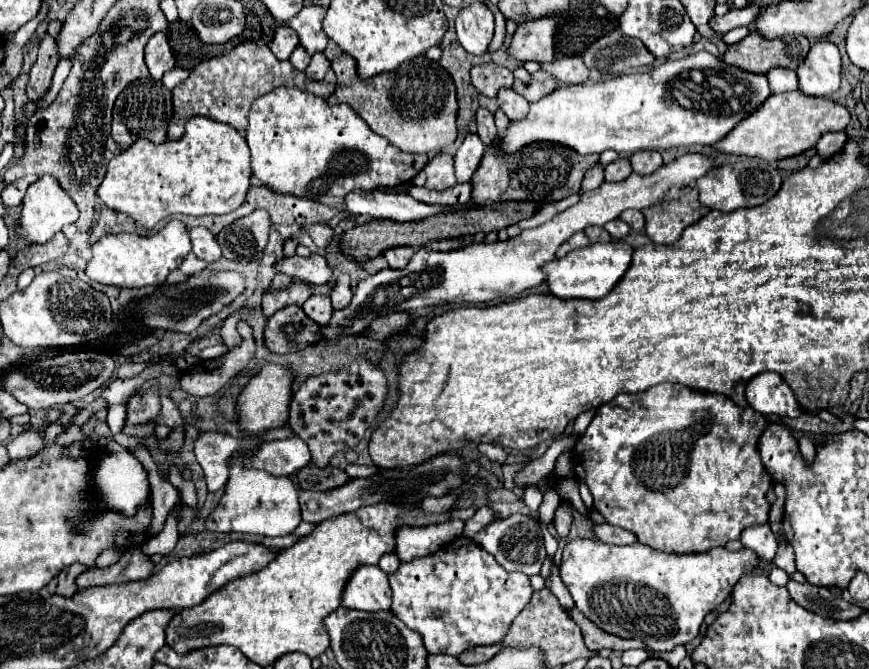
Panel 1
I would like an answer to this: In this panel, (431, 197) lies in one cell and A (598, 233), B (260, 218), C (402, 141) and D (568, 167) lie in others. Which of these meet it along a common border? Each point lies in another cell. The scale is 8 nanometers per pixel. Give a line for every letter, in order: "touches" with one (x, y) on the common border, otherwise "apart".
A: apart
B: apart
C: apart
D: touches (471, 191)

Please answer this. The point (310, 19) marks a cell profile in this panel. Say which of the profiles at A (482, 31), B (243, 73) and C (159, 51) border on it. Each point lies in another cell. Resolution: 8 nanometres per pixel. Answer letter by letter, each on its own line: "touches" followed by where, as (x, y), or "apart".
A: apart
B: apart
C: apart

